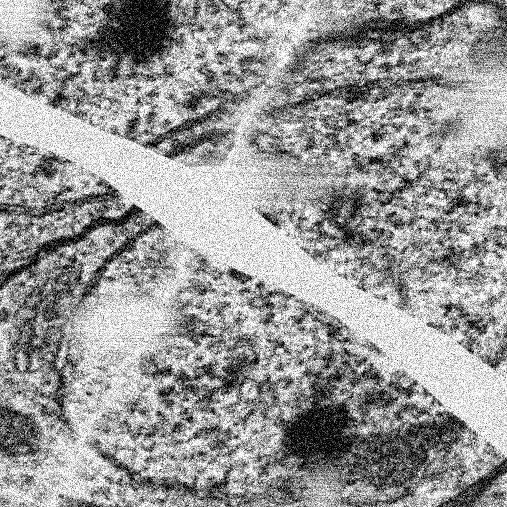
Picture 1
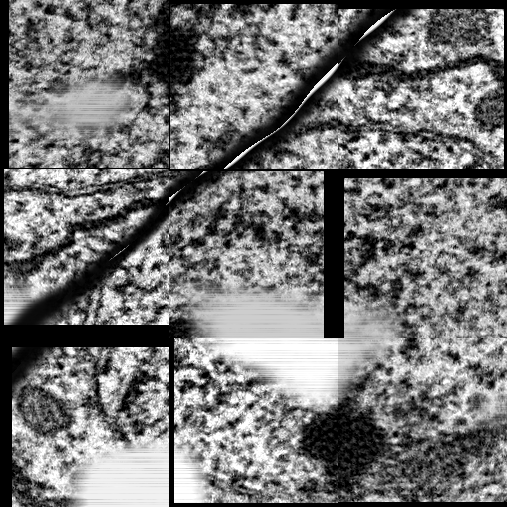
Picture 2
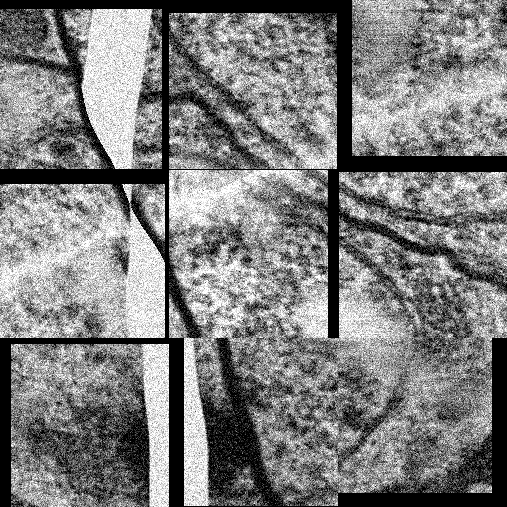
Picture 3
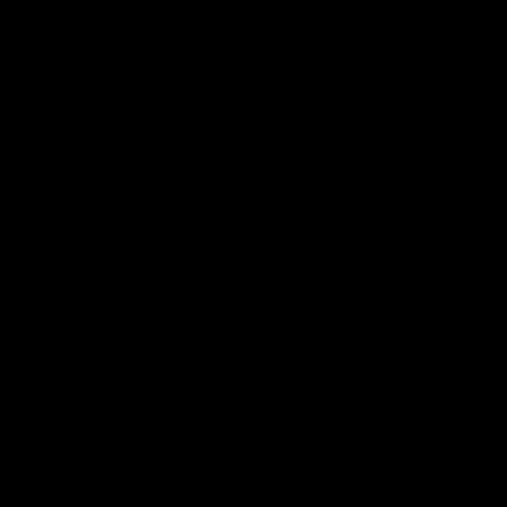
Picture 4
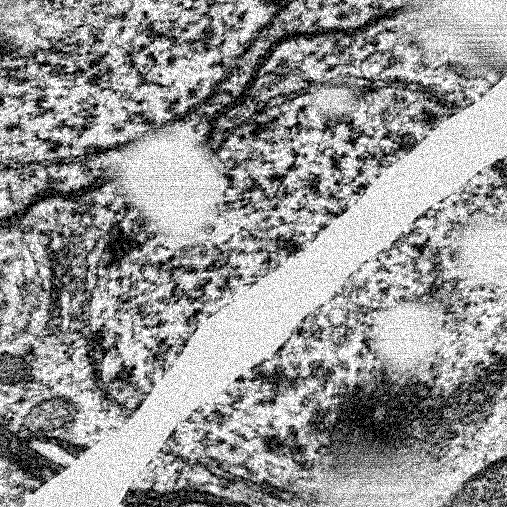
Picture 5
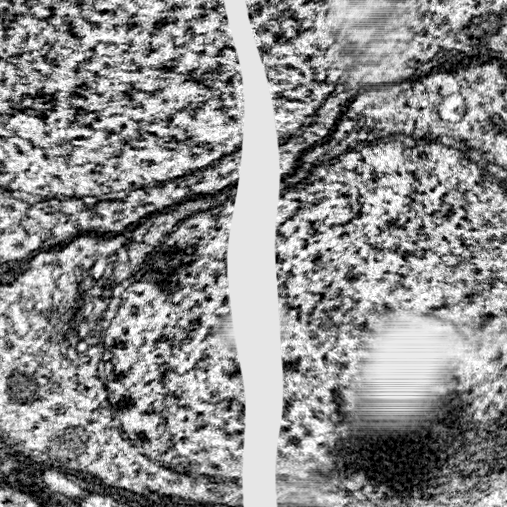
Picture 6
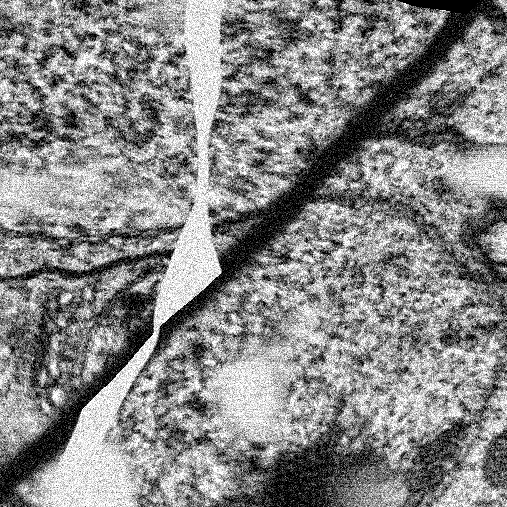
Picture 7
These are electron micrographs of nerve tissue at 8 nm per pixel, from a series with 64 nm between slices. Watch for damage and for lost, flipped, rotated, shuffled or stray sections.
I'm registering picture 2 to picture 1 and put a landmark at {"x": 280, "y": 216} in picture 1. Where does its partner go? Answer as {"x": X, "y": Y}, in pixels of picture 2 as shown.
{"x": 264, "y": 264}

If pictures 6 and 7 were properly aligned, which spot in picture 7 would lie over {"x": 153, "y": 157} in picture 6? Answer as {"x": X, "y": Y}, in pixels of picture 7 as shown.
{"x": 145, "y": 207}

